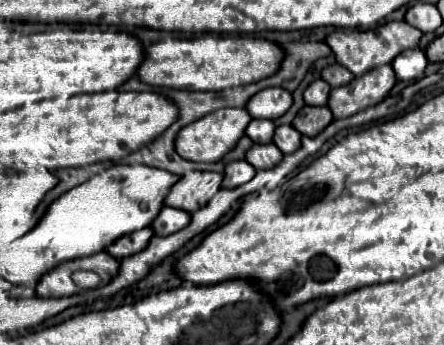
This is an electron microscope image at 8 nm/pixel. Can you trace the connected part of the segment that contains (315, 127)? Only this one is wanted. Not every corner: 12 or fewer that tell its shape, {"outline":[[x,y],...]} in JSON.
{"outline":[[304,105],[292,125],[314,137],[334,121],[326,105]]}

